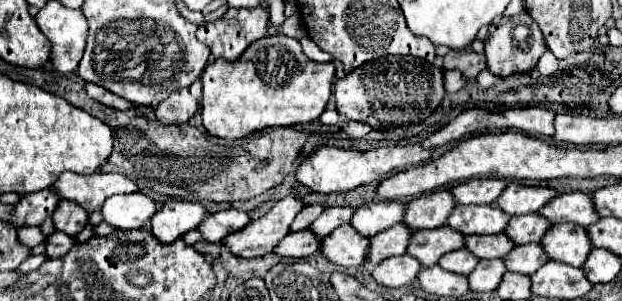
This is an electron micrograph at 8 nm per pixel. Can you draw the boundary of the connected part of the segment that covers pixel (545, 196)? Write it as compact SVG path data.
M509 183L507 189L501 193L501 197L497 199L497 207L509 215L525 215L525 213L539 211L555 197L557 197L557 191L551 187Z

